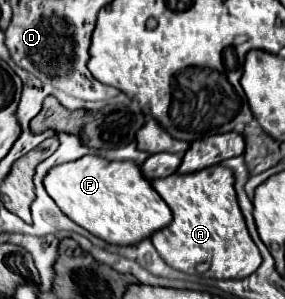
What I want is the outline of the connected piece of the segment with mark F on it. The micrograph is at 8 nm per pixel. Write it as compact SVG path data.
M87 155L73 163L57 165L45 177L45 191L71 221L111 245L135 245L171 223L171 209L159 193L155 193L151 183L147 183L141 169L133 161L107 161L103 157Z

